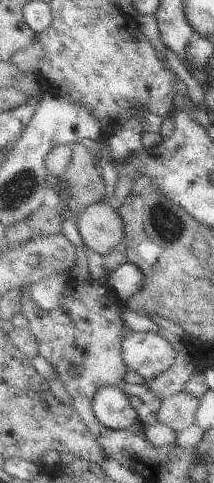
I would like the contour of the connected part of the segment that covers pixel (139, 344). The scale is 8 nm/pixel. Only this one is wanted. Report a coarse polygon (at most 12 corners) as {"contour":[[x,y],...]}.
{"contour":[[134,332],[124,357],[147,382],[171,371],[179,352],[156,332]]}

